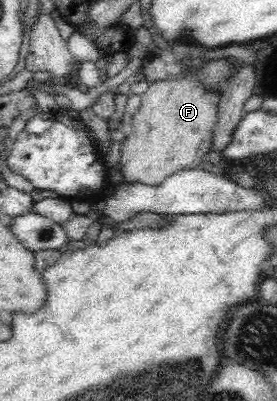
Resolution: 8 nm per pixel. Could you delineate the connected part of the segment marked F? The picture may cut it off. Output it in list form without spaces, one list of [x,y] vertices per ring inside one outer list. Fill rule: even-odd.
[[[178,74],[175,78],[150,83],[141,97],[117,163],[123,183],[159,187],[174,173],[201,167],[209,158],[212,129],[218,120],[220,98],[216,90],[204,89],[192,74]]]

